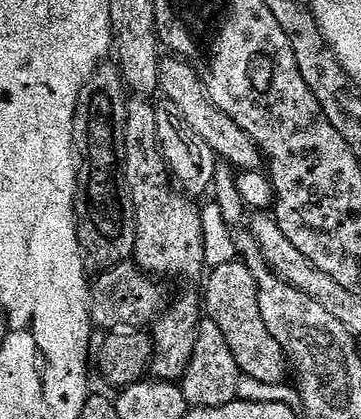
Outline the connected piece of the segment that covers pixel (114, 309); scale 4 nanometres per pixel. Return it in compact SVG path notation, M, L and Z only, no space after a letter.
M122 262L102 268L89 285L89 319L101 330L128 330L148 325L162 311L163 299L157 289L158 281L133 262Z

